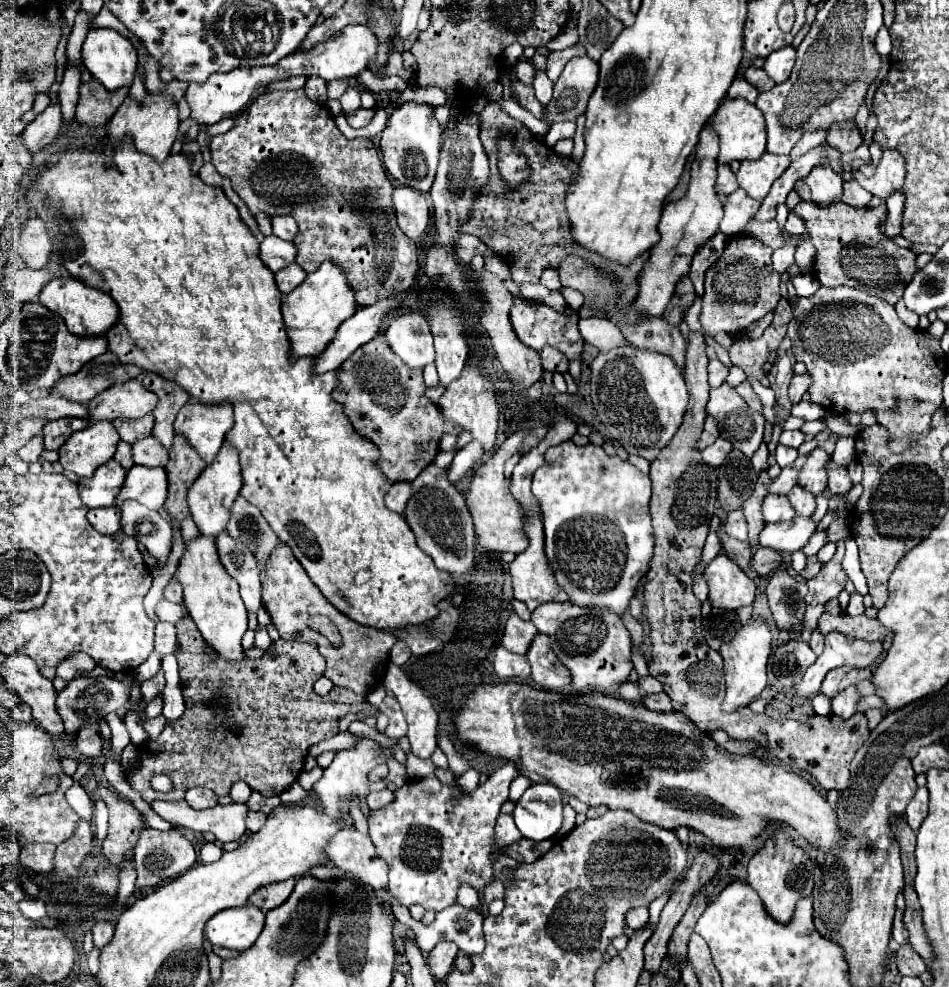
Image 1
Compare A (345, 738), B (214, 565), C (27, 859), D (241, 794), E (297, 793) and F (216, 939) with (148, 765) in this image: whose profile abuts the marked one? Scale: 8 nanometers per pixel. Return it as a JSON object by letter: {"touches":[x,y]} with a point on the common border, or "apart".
{"A":{"touches":[321,740]},"B":{"touches":[211,646]},"C":"apart","D":{"touches":[240,780]},"E":{"touches":[287,787]},"F":"apart"}

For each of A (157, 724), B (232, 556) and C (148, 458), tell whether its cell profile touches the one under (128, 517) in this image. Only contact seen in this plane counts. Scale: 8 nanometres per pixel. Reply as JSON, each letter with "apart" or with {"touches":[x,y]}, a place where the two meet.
{"A":"apart","B":"apart","C":"apart"}

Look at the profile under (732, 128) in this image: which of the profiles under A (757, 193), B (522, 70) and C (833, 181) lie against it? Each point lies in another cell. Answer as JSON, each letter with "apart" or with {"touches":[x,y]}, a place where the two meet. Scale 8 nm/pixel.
{"A":{"touches":[753,159]},"B":"apart","C":"apart"}

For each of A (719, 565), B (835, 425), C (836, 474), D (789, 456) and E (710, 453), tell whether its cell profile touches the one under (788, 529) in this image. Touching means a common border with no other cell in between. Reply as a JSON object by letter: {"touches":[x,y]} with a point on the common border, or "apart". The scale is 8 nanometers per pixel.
{"A":"apart","B":"apart","C":"apart","D":"apart","E":"apart"}

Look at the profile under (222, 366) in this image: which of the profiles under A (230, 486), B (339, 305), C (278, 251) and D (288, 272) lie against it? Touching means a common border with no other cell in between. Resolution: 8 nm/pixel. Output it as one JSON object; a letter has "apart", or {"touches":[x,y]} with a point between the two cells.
{"A":{"touches":[239,464]},"B":{"touches":[288,336]},"C":{"touches":[261,259]},"D":{"touches":[276,284]}}

